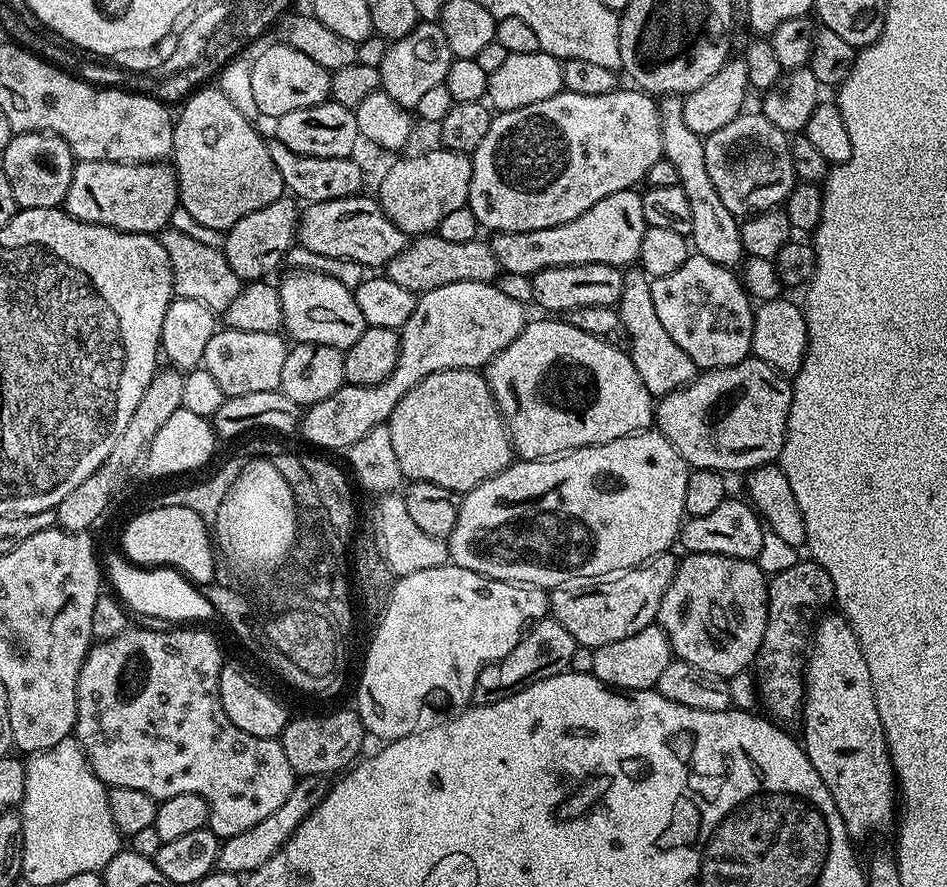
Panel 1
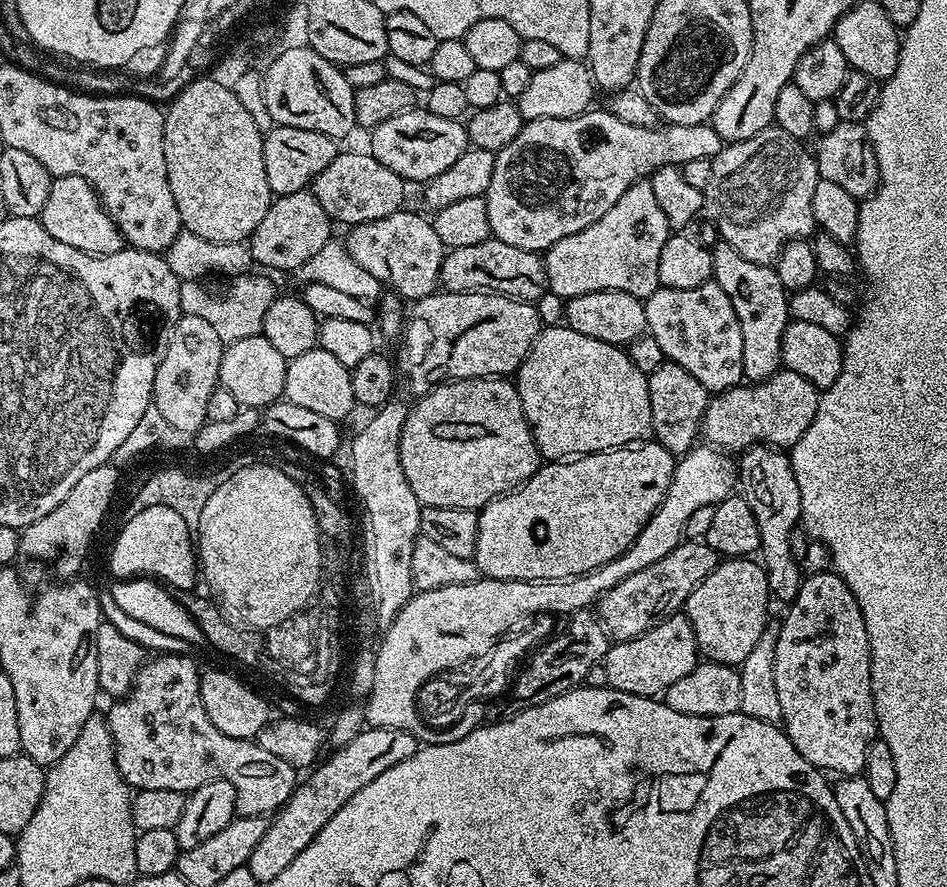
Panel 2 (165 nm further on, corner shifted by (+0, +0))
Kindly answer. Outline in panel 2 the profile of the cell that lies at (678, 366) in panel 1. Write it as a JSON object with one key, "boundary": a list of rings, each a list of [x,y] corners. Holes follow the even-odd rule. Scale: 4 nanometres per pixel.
{"boundary":[[[665,362],[661,368],[647,373],[650,390],[650,422],[655,443],[662,445],[673,457],[679,458],[693,448],[701,435],[700,423],[710,399],[710,393],[678,364]]]}

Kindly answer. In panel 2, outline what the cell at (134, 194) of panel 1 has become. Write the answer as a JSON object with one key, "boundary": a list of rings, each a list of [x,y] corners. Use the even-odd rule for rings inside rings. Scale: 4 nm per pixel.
{"boundary":[[[57,176],[53,179],[46,206],[42,206],[38,219],[50,238],[58,238],[58,242],[66,242],[66,246],[74,246],[74,250],[89,252],[91,256],[114,254],[126,244],[124,236],[116,229],[116,223],[100,201],[99,194],[91,184],[77,176]]]}

